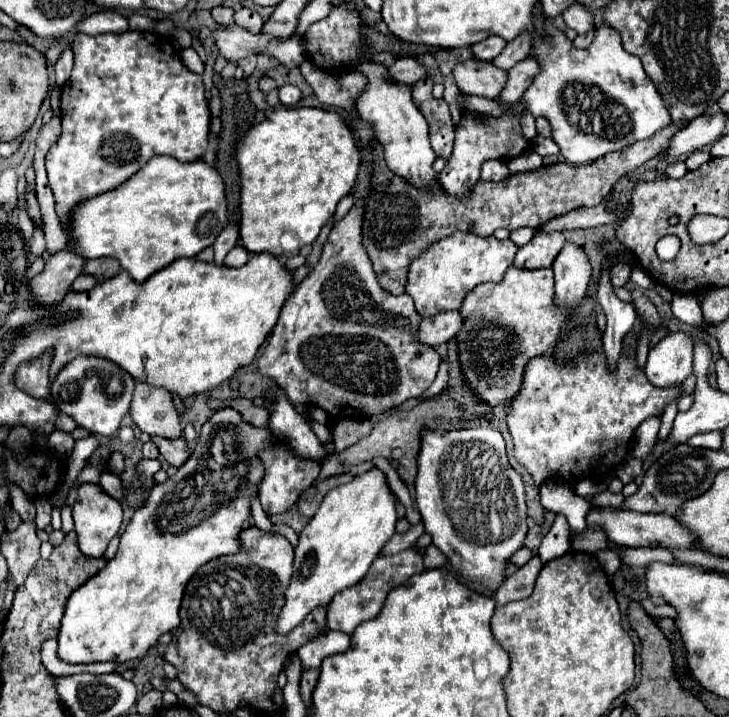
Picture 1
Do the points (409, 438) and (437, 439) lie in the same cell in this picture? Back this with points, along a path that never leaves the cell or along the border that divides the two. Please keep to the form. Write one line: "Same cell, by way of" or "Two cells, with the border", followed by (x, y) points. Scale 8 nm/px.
Two cells, with the border (414, 484), (417, 475), (417, 456), (420, 454), (420, 433), (422, 433), (427, 426)

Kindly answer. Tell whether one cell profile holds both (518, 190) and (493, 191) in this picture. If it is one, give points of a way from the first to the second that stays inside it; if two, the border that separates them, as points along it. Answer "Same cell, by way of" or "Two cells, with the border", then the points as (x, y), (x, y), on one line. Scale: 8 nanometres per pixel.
Same cell, by way of (504, 199)

